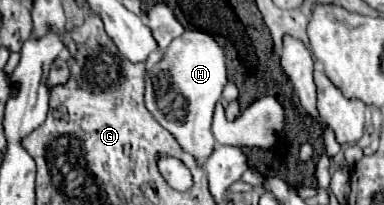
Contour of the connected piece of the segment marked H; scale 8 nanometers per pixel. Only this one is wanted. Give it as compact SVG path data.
M193 26L175 38L161 54L161 58L149 64L145 70L145 108L167 132L175 136L181 150L191 154L199 166L205 166L215 150L211 122L215 104L221 100L225 84L227 66L223 48L211 34Z

